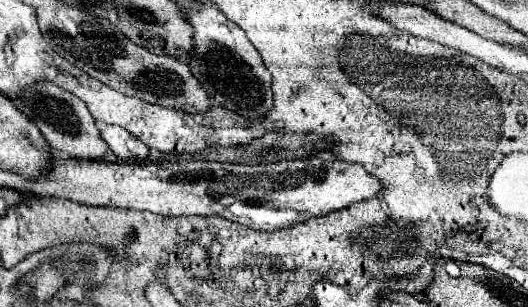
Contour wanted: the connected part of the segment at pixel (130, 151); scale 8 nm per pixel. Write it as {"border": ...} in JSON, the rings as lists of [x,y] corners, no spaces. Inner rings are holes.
{"border":[[[103,124],[101,128],[101,138],[109,144],[111,152],[123,160],[123,162],[129,162],[129,160],[135,160],[135,162],[147,162],[149,160],[149,148],[145,144],[141,144],[141,140],[137,140],[135,136],[131,136],[129,132],[125,132],[125,128],[121,126],[115,126],[115,124]]]}

